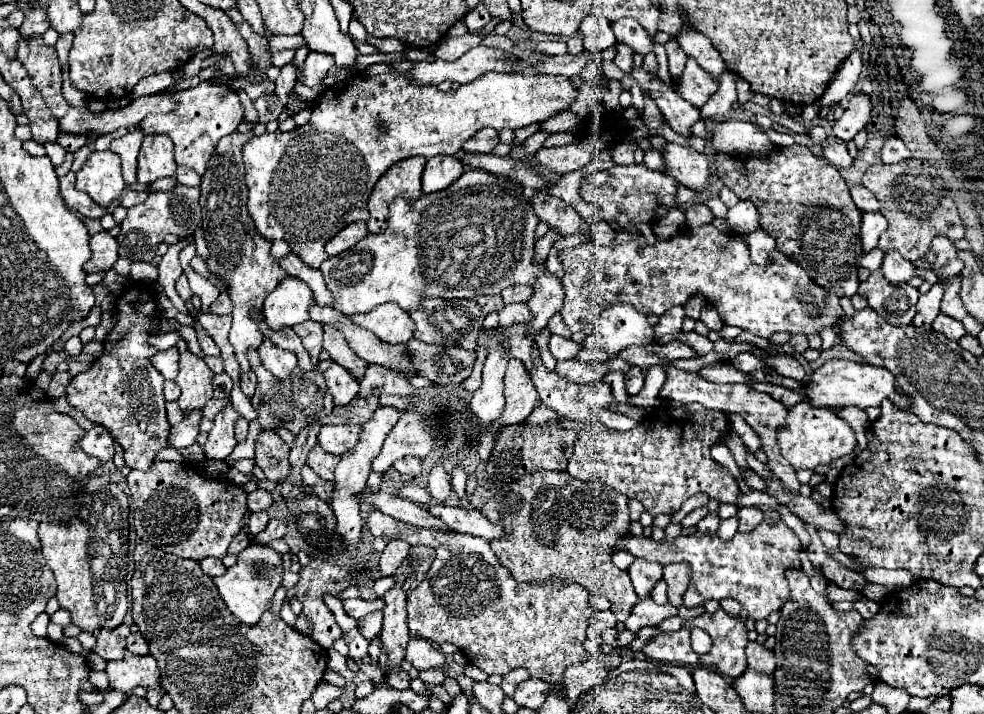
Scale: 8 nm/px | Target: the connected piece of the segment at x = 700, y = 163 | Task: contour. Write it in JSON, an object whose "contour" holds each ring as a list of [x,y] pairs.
{"contour":[[[667,144],[663,156],[667,162],[667,174],[675,176],[679,184],[697,192],[701,192],[707,186],[711,178],[711,168],[709,168],[709,158],[705,154],[699,154],[687,146]]]}

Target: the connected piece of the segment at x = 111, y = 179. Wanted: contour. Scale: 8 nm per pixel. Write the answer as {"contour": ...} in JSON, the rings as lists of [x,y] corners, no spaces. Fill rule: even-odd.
{"contour":[[[111,150],[93,152],[81,170],[75,172],[75,176],[75,188],[87,192],[101,208],[109,208],[125,188],[121,160]]]}

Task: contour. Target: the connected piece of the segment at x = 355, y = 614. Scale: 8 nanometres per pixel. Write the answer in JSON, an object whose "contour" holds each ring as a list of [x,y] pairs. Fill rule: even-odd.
{"contour":[[[353,598],[353,600],[343,600],[343,606],[345,606],[345,612],[347,612],[351,618],[359,620],[359,618],[367,616],[367,614],[373,612],[373,610],[383,610],[383,608],[385,608],[385,600],[383,600],[383,598],[377,598],[377,600],[367,602],[367,600],[363,600],[363,598]]]}

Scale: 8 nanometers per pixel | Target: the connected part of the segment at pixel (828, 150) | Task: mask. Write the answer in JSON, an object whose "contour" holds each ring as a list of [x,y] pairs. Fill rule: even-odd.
{"contour":[[[829,142],[821,148],[821,156],[825,160],[829,160],[833,166],[841,166],[841,168],[847,168],[853,164],[851,156],[847,154],[847,144],[845,142]]]}

